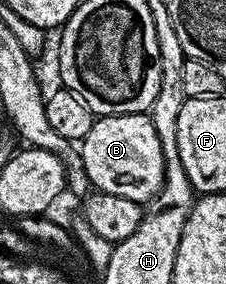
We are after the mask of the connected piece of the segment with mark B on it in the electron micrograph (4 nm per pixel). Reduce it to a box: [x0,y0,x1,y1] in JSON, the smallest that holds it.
[79,113,164,205]

